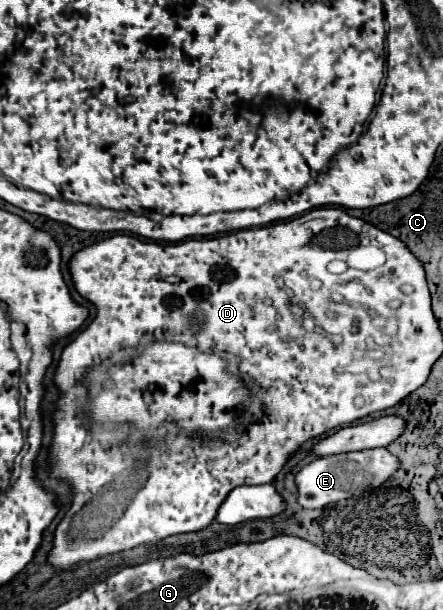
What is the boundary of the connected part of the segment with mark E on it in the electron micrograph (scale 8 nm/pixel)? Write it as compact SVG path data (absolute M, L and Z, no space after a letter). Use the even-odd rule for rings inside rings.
M370 449L370 451L342 453L342 455L314 459L296 473L300 507L318 509L318 507L326 507L328 503L336 503L340 499L360 495L366 489L376 489L388 477L392 477L396 469L398 469L398 459L388 449Z

